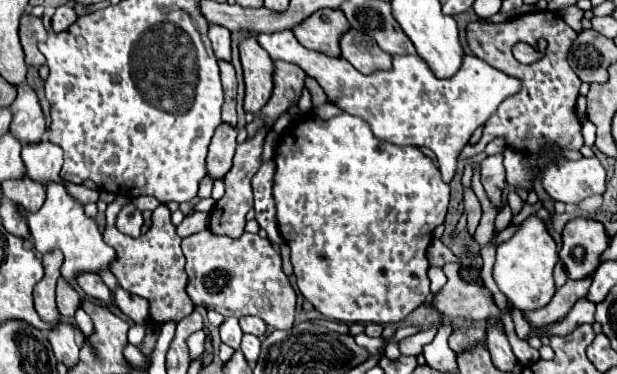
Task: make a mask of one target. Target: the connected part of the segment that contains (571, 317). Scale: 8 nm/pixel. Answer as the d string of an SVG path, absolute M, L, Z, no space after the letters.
M580 298L574 306L572 306L572 310L570 310L570 314L562 320L562 322L558 322L556 326L552 326L550 330L546 330L546 336L550 336L550 334L560 334L560 336L564 336L564 334L568 334L568 332L572 332L576 326L580 326L580 324L592 324L594 322L594 312L596 312L596 304L594 302L590 302L588 298Z

